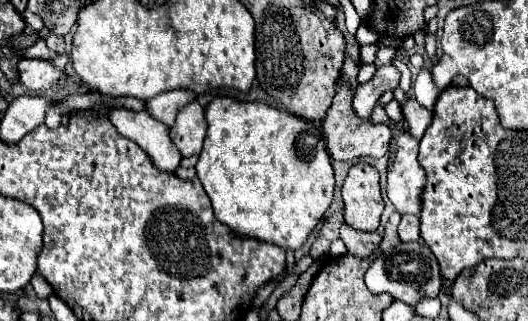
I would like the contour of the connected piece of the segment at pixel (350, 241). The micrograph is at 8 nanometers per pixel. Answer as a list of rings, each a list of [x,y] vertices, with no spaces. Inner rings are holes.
[[[343,224],[341,226],[341,240],[345,242],[349,254],[359,256],[359,258],[367,258],[379,248],[383,238],[379,232],[361,232],[361,230],[353,230],[347,224]]]

